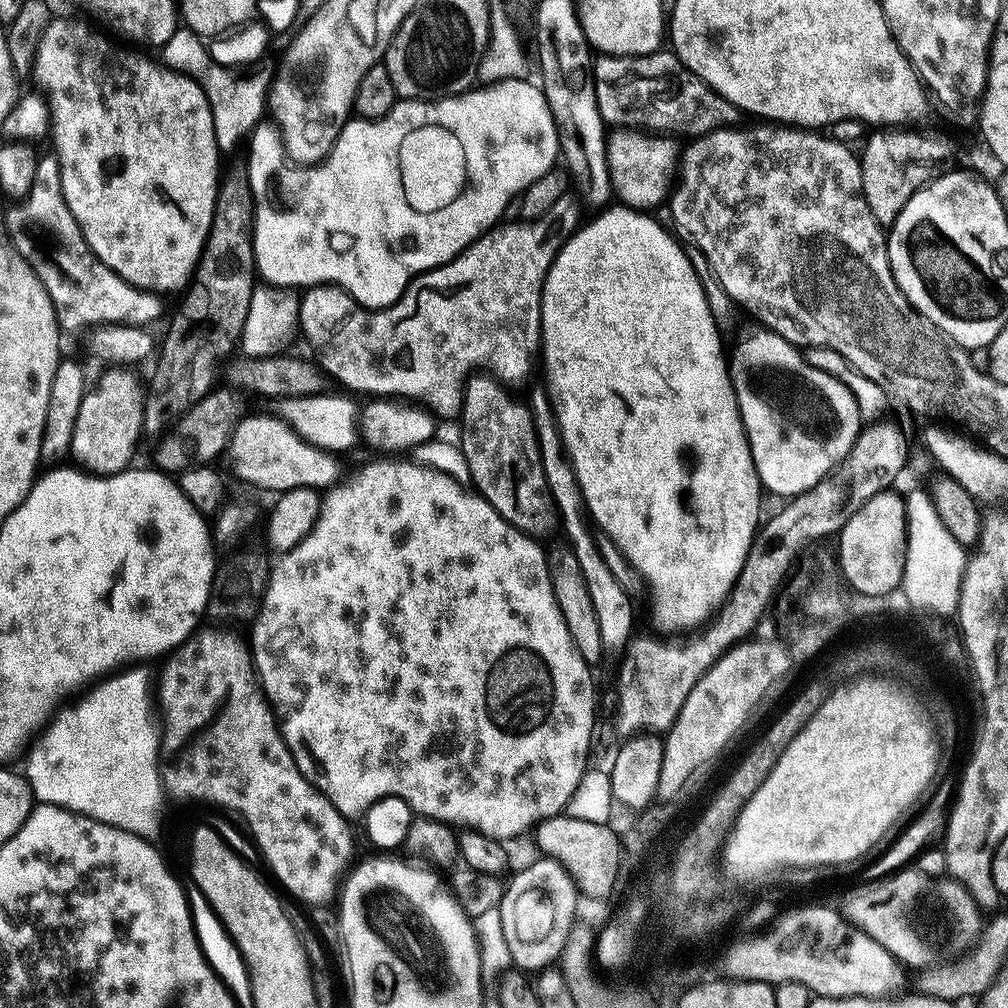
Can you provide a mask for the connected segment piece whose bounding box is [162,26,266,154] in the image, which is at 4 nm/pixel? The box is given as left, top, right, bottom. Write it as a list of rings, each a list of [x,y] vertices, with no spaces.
[[[186,26],[177,27],[172,39],[166,45],[168,53],[162,57],[163,63],[173,70],[179,70],[192,77],[194,82],[206,94],[212,107],[214,130],[216,131],[216,146],[221,153],[228,154],[231,148],[236,148],[251,133],[257,124],[261,123],[266,108],[263,103],[256,104],[256,88],[244,80],[236,80],[238,74],[235,67],[219,64],[209,52],[209,45]]]

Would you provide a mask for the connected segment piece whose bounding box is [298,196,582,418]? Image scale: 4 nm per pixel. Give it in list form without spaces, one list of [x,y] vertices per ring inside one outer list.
[[[560,196],[551,201],[548,205],[546,218],[541,218],[533,222],[515,222],[516,224],[504,224],[493,226],[479,236],[474,243],[464,249],[456,259],[449,264],[442,264],[439,268],[431,268],[429,272],[421,272],[408,283],[408,289],[400,296],[395,304],[388,308],[379,310],[369,310],[360,304],[342,288],[335,286],[317,286],[309,288],[299,297],[299,323],[298,328],[304,331],[304,336],[308,339],[308,344],[312,347],[312,352],[316,355],[316,360],[337,380],[340,384],[345,384],[348,388],[353,388],[356,392],[372,392],[376,398],[411,398],[421,405],[427,406],[437,417],[452,416],[459,417],[460,409],[464,402],[464,385],[473,370],[479,364],[489,364],[491,371],[495,373],[501,381],[520,380],[528,372],[528,359],[532,356],[532,351],[537,351],[540,338],[540,299],[544,293],[544,279],[548,277],[548,268],[552,265],[552,260],[559,252],[562,241],[571,236],[582,223],[580,217],[580,204],[572,196]]]

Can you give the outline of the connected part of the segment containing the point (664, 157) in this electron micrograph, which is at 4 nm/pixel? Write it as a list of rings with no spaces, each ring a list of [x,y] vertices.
[[[616,130],[607,137],[608,179],[612,181],[613,193],[621,196],[625,205],[637,210],[652,210],[665,203],[670,192],[670,179],[678,162],[678,147],[672,140],[675,139],[664,134],[630,130]]]

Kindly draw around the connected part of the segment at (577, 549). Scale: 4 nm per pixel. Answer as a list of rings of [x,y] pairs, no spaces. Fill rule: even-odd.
[[[543,387],[541,388],[536,388],[532,392],[530,411],[532,422],[536,426],[536,441],[540,447],[540,457],[548,483],[548,495],[552,497],[555,511],[557,513],[560,511],[560,520],[564,523],[565,534],[568,535],[567,543],[578,558],[578,566],[582,566],[582,578],[586,578],[586,587],[590,589],[590,599],[594,602],[594,614],[598,614],[598,630],[602,634],[602,642],[606,646],[612,646],[612,644],[624,646],[634,634],[632,623],[635,622],[636,616],[632,613],[633,597],[619,584],[618,579],[614,578],[610,567],[599,552],[596,536],[586,519],[584,498],[580,495],[576,475],[565,453],[560,430],[556,427],[556,413],[552,407],[552,401],[549,393]]]

